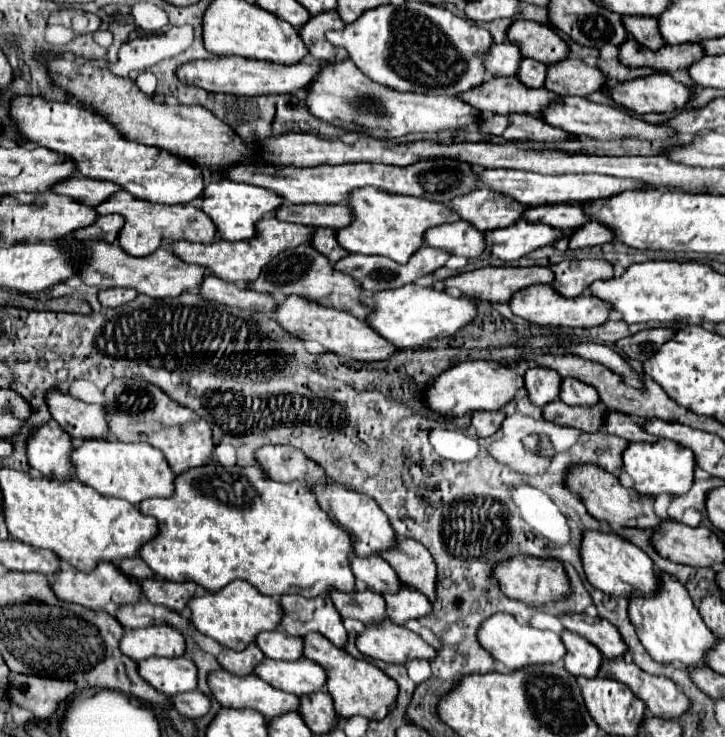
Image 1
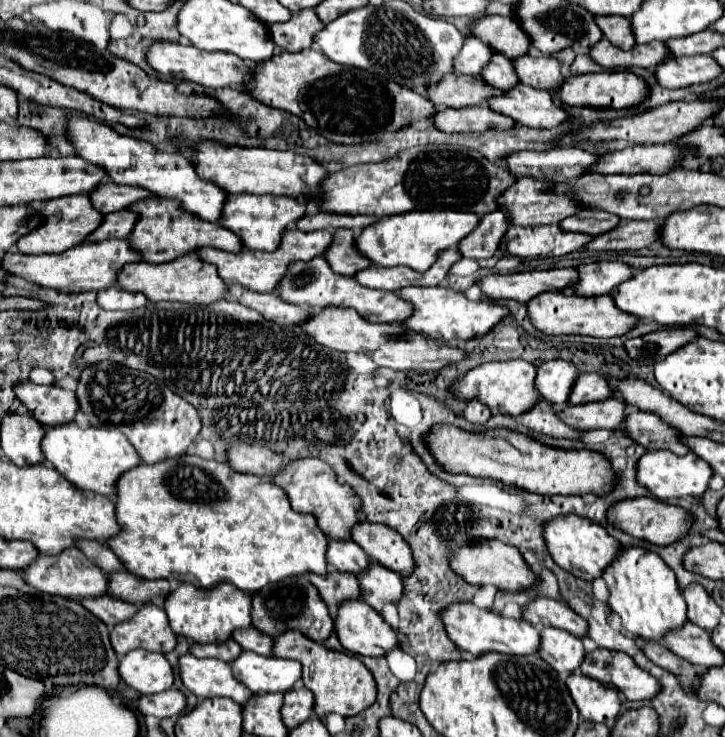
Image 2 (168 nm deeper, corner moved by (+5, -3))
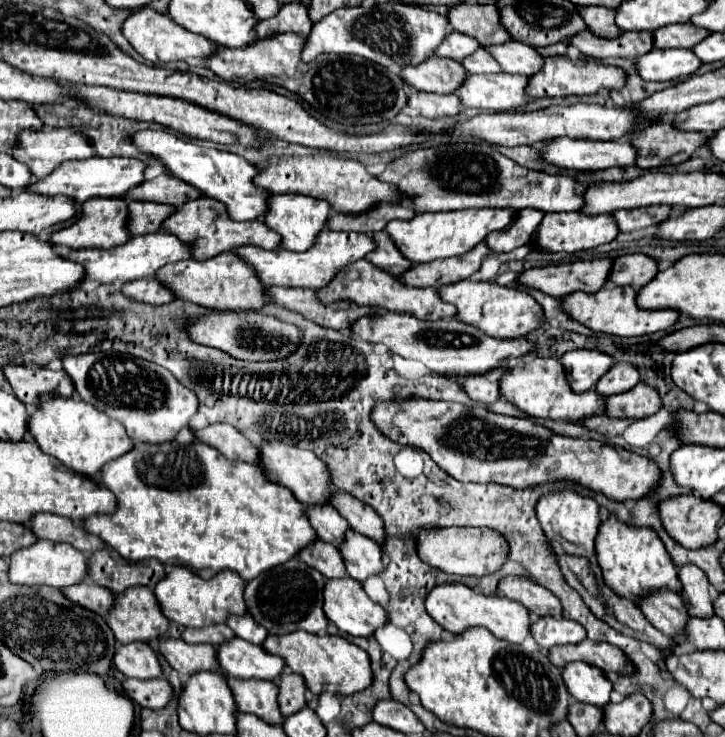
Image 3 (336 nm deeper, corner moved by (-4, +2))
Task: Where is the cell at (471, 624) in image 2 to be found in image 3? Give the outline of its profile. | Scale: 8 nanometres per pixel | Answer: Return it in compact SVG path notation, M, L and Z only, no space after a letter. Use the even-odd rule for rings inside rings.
M444 583L436 585L428 591L424 599L428 615L444 629L454 635L462 633L468 627L486 627L490 633L494 633L498 639L508 643L522 643L526 635L530 633L530 619L526 607L520 603L514 603L500 595L482 595L474 593L470 587L462 583Z

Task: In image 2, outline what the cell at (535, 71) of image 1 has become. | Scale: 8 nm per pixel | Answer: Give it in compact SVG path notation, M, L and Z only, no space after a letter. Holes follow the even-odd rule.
M499 52L493 54L489 68L485 68L485 72L481 76L483 76L485 82L489 82L489 84L493 84L495 88L501 88L501 90L511 90L521 82L513 62L507 56L501 56Z

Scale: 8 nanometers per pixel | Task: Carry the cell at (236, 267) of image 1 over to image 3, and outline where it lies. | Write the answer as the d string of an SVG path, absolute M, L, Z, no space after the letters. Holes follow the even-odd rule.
M326 229L318 237L318 243L314 243L314 247L310 251L306 251L306 253L294 253L294 251L288 251L288 249L266 251L262 247L242 247L242 251L238 251L238 255L242 255L242 259L248 259L248 263L254 263L254 269L258 271L258 277L268 287L270 285L278 285L278 287L322 289L334 279L334 275L342 267L346 267L346 265L350 265L350 263L354 263L358 259L364 259L374 249L376 249L376 243L368 235L334 233L334 231Z

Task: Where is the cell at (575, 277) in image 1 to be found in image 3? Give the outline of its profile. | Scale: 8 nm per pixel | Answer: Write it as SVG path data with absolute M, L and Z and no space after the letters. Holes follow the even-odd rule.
M642 253L636 255L622 255L616 259L612 273L610 273L610 281L616 285L630 285L634 289L644 287L646 283L650 283L650 279L654 279L658 273L658 263Z

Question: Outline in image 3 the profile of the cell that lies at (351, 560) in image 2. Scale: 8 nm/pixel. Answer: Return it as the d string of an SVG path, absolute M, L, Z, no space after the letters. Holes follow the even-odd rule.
M314 503L314 505L304 505L304 511L316 531L316 535L332 545L340 545L342 543L342 535L348 529L346 519L342 519L338 515L338 511L334 511L334 507L330 503Z

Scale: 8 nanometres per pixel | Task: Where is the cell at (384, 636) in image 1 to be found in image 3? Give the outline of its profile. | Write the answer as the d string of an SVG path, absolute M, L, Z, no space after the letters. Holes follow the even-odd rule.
M344 577L344 579L326 579L324 587L324 613L326 617L342 631L354 637L370 637L374 629L388 623L386 611L382 605L374 603L362 589L362 585L356 579Z

